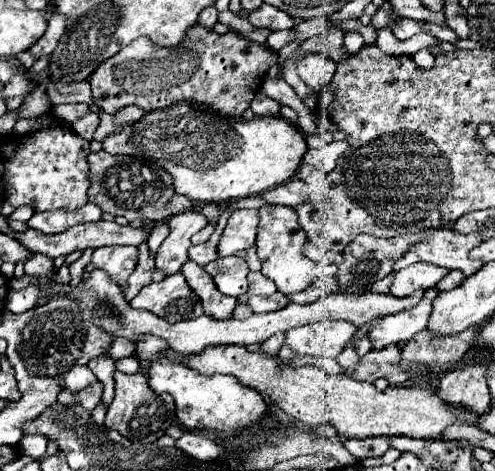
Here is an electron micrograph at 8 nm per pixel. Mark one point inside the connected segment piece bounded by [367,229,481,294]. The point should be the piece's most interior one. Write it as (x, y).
(444, 247)

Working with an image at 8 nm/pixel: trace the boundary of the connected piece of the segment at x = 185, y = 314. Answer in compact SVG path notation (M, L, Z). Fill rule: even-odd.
M181 273L169 275L159 283L143 287L131 299L131 307L151 311L169 323L197 319L199 315L203 315L199 297L189 289Z

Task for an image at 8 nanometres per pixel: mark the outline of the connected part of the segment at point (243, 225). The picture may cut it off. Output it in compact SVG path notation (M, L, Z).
M241 209L235 211L227 227L221 233L217 251L219 257L229 257L235 255L235 251L247 251L249 247L255 245L255 233L257 233L257 213L255 209Z

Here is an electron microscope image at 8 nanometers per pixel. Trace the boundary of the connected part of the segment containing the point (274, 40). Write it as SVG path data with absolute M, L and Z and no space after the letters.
M283 29L283 31L273 31L271 35L269 35L269 39L267 39L267 47L269 49L275 49L275 51L279 51L281 47L285 47L289 41L293 41L293 37L295 37L295 29Z

